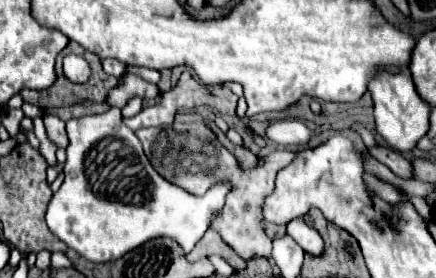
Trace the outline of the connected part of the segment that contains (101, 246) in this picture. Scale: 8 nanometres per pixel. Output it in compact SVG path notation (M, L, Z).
M110 108L98 116L82 116L72 118L66 122L66 130L70 136L70 144L66 148L66 166L64 166L64 184L52 196L46 224L68 248L76 250L80 256L88 258L90 262L110 262L122 258L126 252L138 248L140 244L148 242L148 238L170 236L180 242L184 252L190 252L194 244L204 236L212 218L222 210L226 194L232 190L230 182L216 182L204 196L194 196L184 188L164 180L148 162L142 142L136 134L124 126L120 108Z

